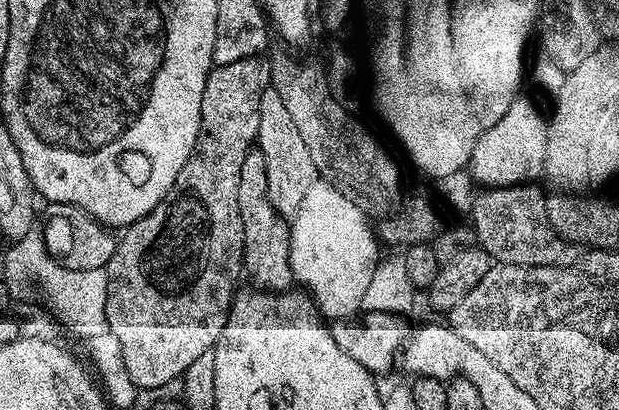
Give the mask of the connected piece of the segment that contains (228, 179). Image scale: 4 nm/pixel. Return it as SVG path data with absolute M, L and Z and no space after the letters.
M262 56L252 58L240 58L240 62L228 62L211 67L206 85L204 86L204 98L200 102L200 130L196 138L196 146L184 162L184 170L174 183L175 191L167 196L153 208L144 218L140 218L131 224L129 228L121 233L116 250L112 258L107 262L105 270L108 278L108 294L106 295L106 317L108 318L108 331L116 334L120 341L120 350L124 354L124 367L132 377L132 382L139 390L159 388L165 384L173 385L200 358L200 354L211 351L214 343L220 338L224 330L226 320L230 317L230 306L234 303L236 293L239 291L238 279L243 279L244 265L242 262L242 251L244 250L244 226L240 218L240 202L236 202L236 186L240 186L240 166L244 166L244 158L255 147L258 131L260 130L260 94L271 87L270 60Z

